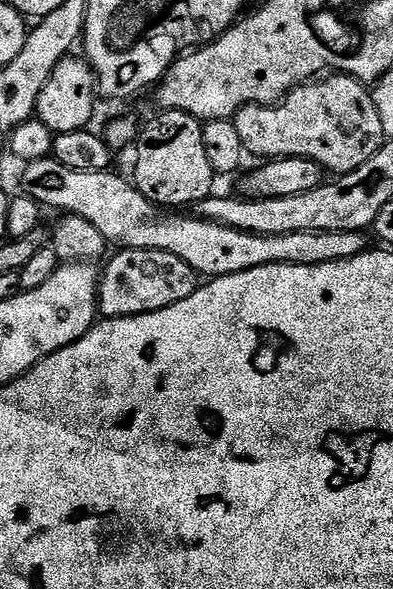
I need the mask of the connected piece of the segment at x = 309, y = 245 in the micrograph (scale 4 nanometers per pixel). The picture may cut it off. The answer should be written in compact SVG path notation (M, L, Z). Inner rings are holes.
M47 158L32 160L25 165L22 172L21 191L31 196L37 204L47 209L59 208L59 213L88 218L100 234L111 245L119 249L124 248L155 248L164 250L168 254L176 254L176 258L184 258L192 270L198 272L199 277L213 278L227 276L244 270L252 270L256 266L269 264L323 264L336 262L344 258L359 256L367 251L366 236L360 232L293 232L292 234L276 234L275 236L261 236L244 230L236 230L232 226L217 224L211 220L202 219L201 215L186 216L190 214L167 214L159 205L153 204L144 194L140 194L129 179L117 176L114 170L108 172L85 172L84 170L71 170L60 161Z

